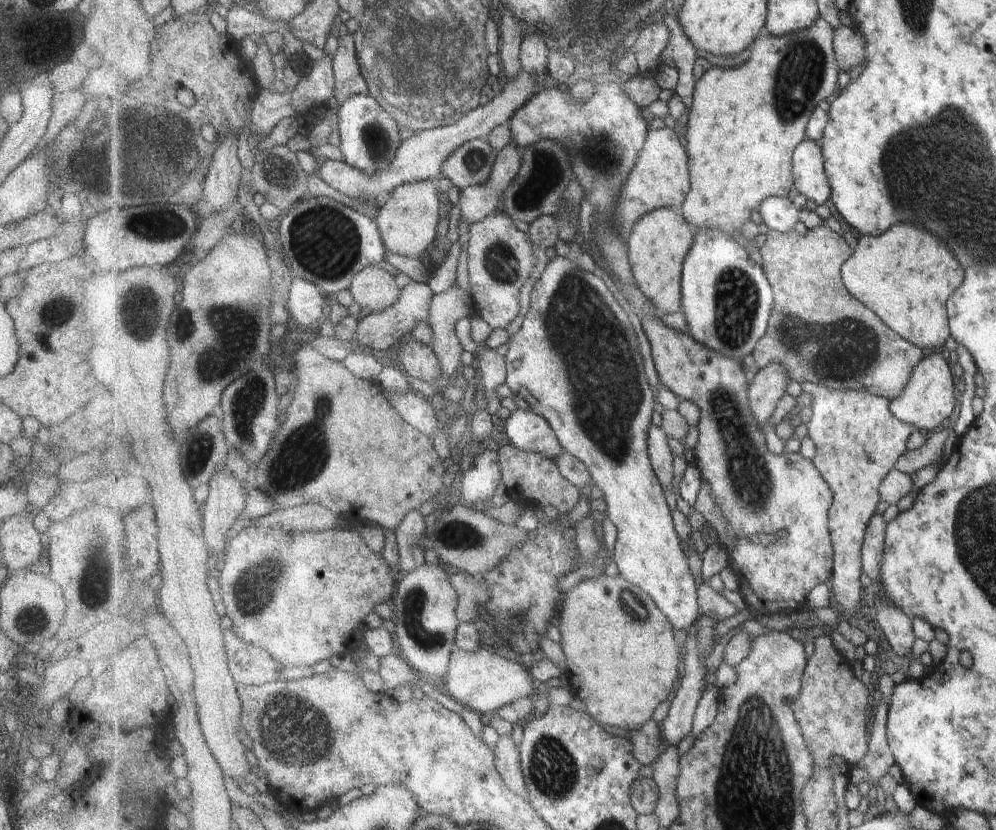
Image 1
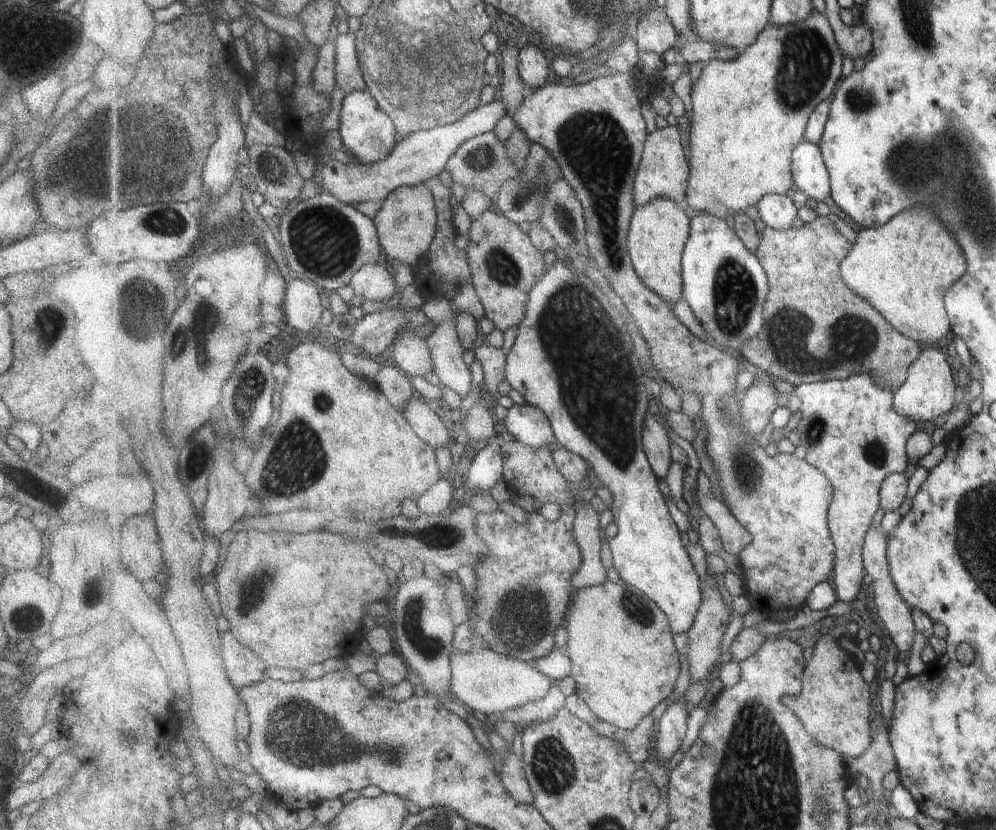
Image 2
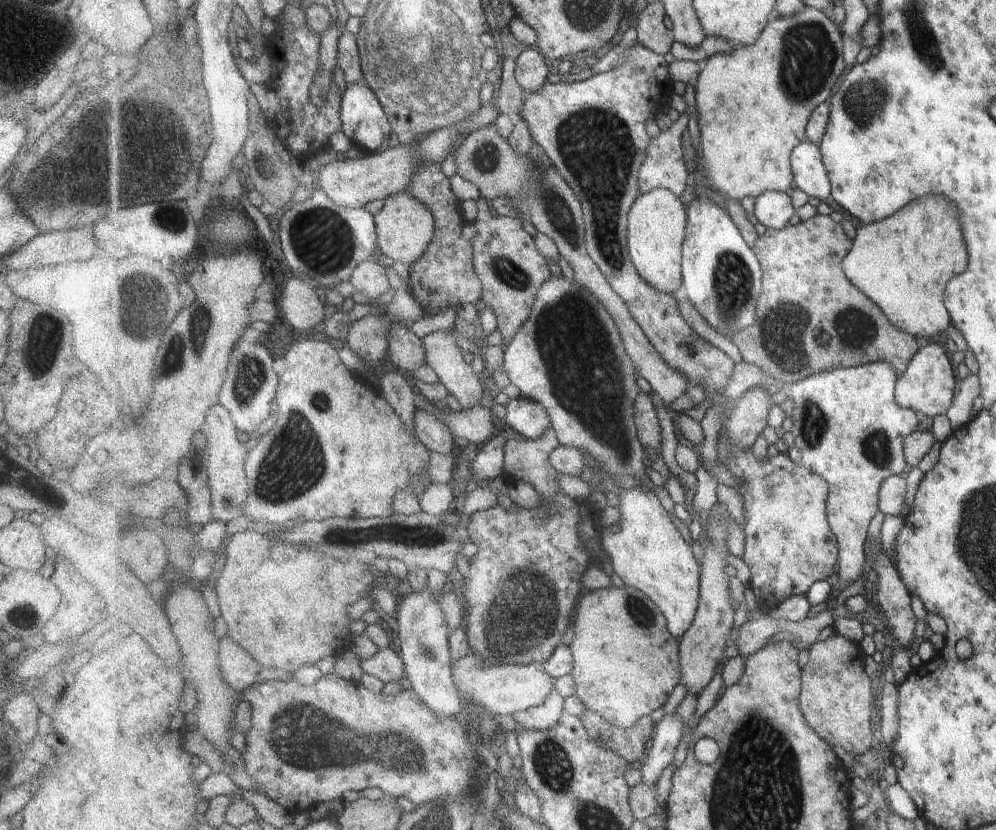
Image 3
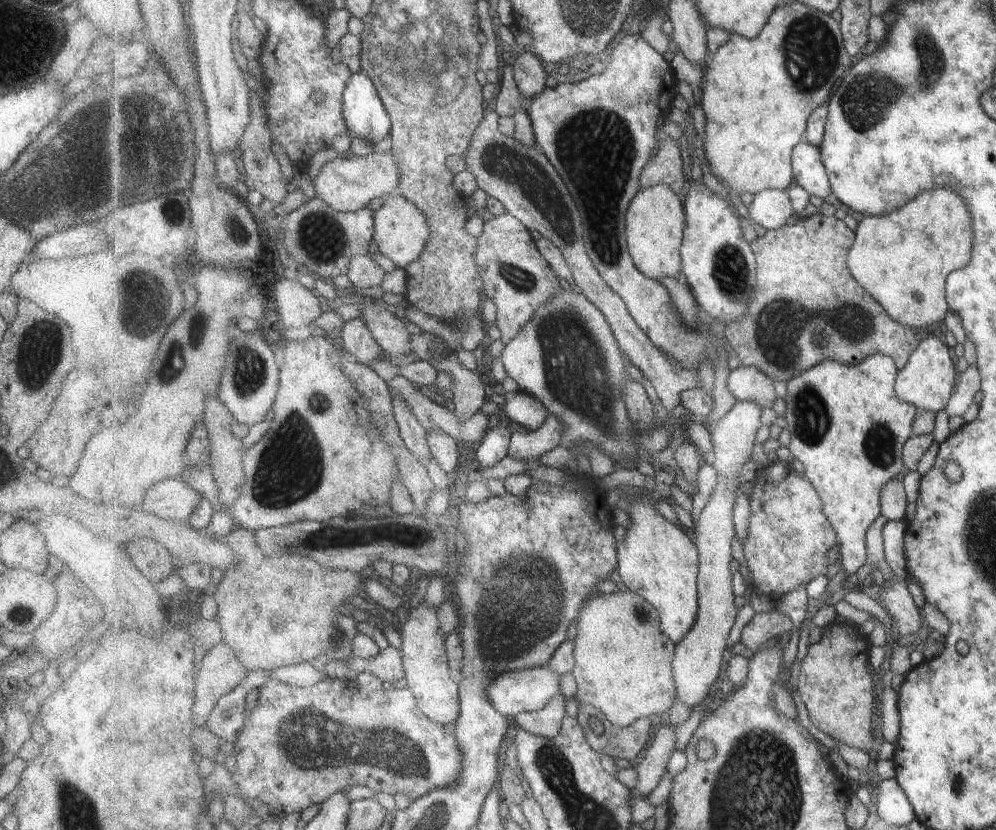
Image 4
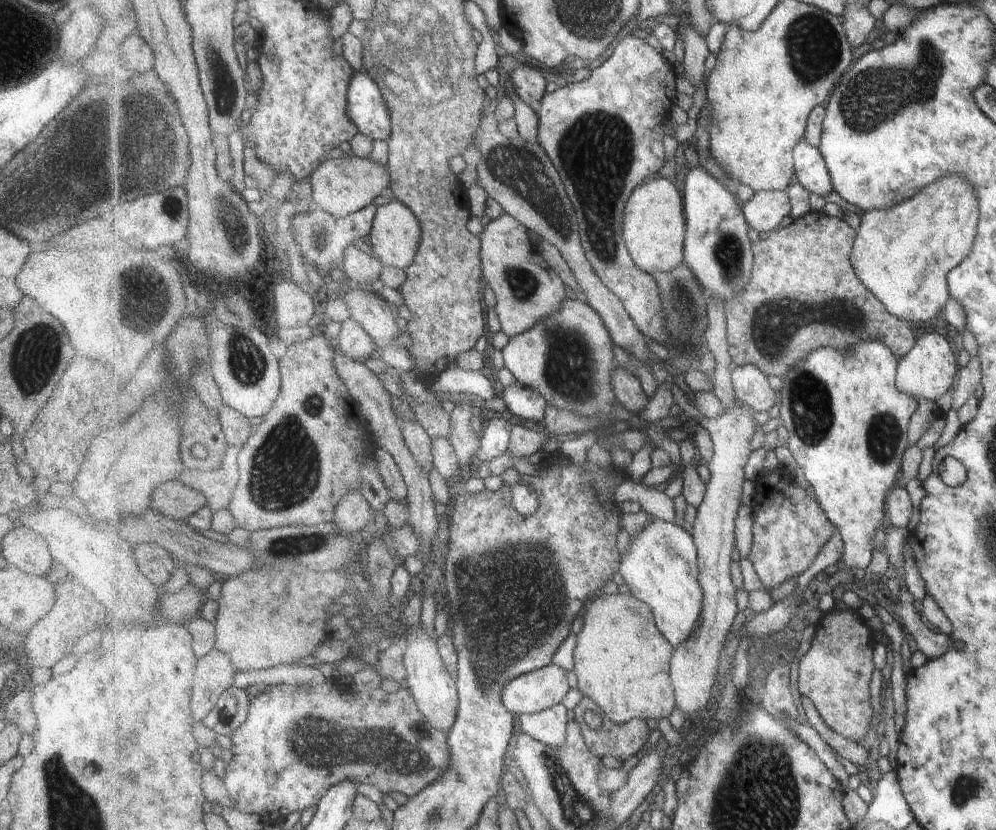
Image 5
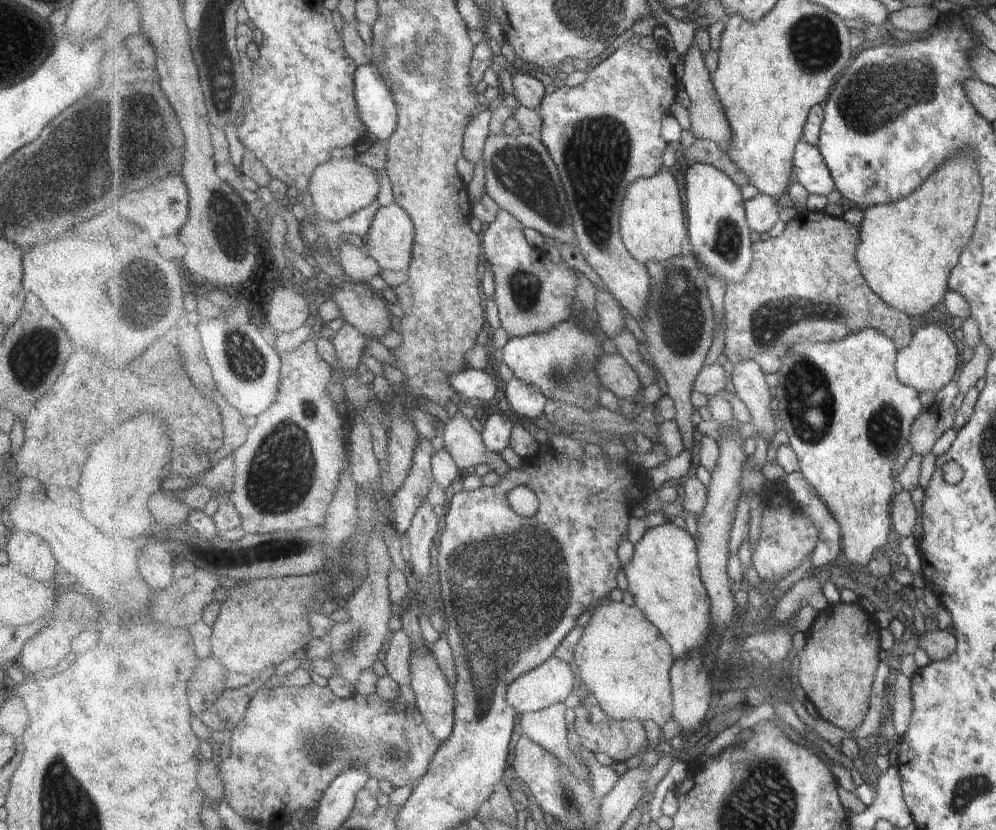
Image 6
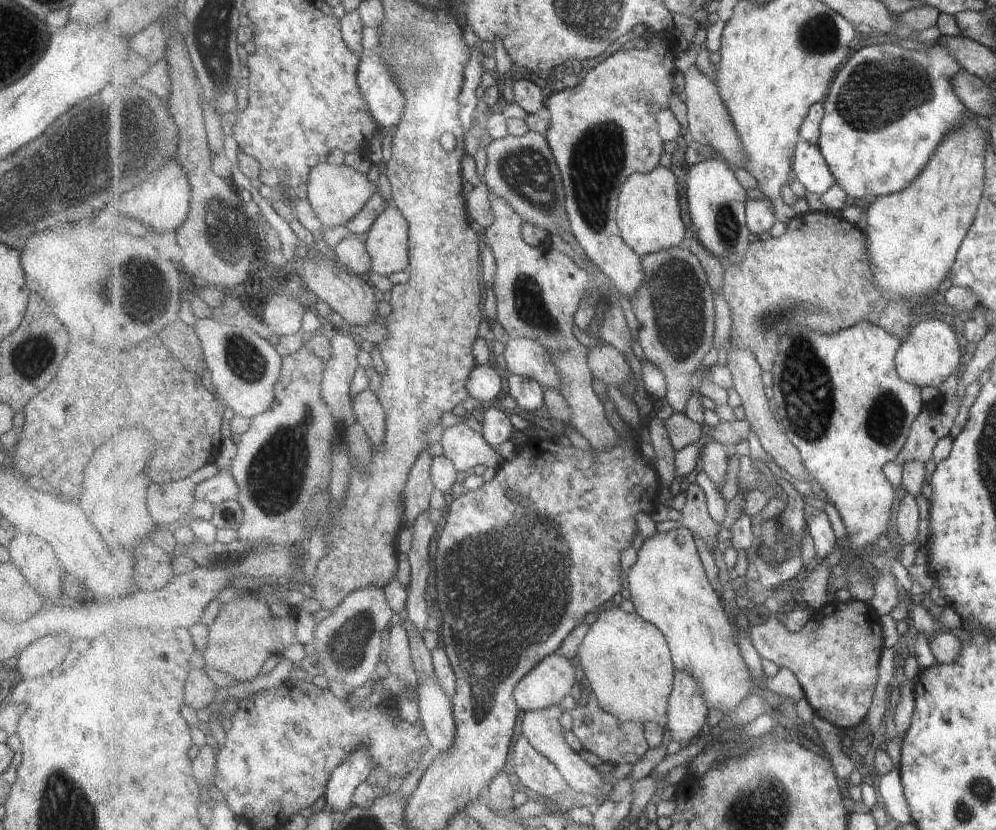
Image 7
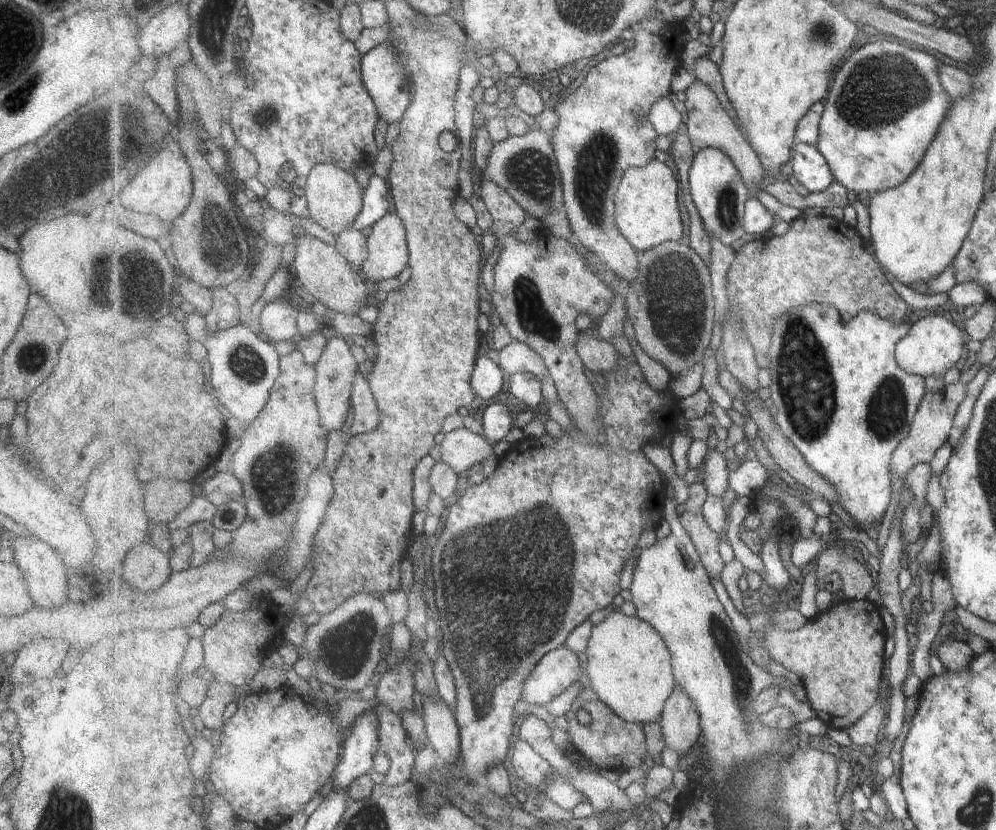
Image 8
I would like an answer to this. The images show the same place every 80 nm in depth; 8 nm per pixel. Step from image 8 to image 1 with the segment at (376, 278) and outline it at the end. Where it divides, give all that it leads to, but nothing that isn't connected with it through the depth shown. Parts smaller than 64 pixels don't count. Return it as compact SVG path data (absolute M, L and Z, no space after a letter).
M428 180L399 185L391 195L389 202L383 202L378 207L376 217L387 251L420 260L437 239L442 209L437 181Z

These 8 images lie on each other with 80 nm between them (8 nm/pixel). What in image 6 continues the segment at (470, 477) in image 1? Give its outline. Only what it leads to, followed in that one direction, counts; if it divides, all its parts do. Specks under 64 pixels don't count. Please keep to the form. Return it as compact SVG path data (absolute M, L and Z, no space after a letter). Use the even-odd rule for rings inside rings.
M515 376L506 384L505 396L512 411L531 420L536 420L543 414L547 402L547 397L538 386ZM492 409L485 419L482 437L485 446L494 453L501 454L510 447L514 423L503 412Z

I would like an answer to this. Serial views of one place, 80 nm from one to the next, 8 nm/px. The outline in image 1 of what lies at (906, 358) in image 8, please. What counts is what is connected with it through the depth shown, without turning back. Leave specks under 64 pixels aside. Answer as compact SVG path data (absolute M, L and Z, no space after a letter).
M925 353L925 358L912 370L912 376L901 396L891 400L891 410L901 422L909 423L917 431L928 433L949 418L949 414L954 412L953 404L953 380L947 364L939 356L929 356Z

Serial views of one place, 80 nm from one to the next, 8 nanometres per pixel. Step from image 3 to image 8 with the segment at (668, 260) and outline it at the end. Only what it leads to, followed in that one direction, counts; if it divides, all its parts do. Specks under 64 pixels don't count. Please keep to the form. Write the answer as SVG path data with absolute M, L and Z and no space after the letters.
M655 160L645 168L629 169L616 194L616 219L636 250L651 250L668 242L681 243L685 228L679 212L679 180L667 164Z

